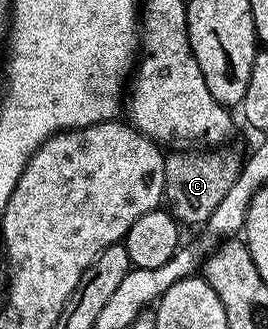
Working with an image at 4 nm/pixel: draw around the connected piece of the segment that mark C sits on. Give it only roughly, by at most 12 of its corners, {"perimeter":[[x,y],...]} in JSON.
{"perimeter":[[232,146],[165,156],[167,210],[204,225],[241,172]]}

